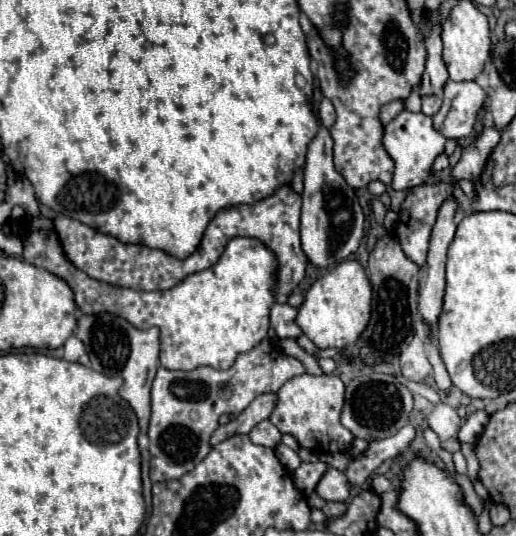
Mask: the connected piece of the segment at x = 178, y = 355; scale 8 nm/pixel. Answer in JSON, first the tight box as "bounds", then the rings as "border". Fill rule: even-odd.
{"bounds":[23,216,277,370],"border":[[[43,216],[29,220],[27,236],[23,238],[23,258],[65,280],[81,312],[111,312],[135,328],[157,326],[161,330],[161,366],[167,370],[195,370],[199,366],[227,370],[239,354],[249,352],[267,336],[269,310],[277,292],[277,258],[257,238],[233,238],[213,268],[187,276],[163,294],[111,286],[89,278],[65,258],[57,236],[47,236],[49,228],[53,228],[53,222]]]}

